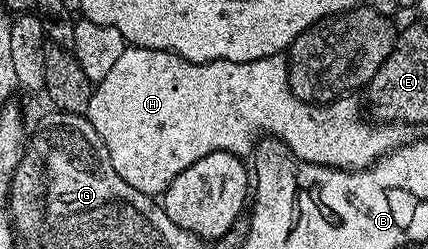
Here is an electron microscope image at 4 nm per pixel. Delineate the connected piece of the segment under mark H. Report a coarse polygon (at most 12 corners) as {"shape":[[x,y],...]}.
{"shape":[[129,45],[88,96],[115,173],[161,197],[260,135],[363,171],[410,142],[356,98],[299,101],[284,54]]}

